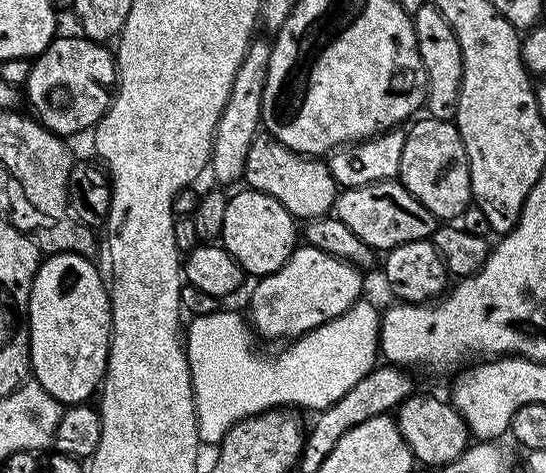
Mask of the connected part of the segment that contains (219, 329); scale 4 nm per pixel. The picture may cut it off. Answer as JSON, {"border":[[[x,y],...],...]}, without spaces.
{"border":[[[367,298],[360,299],[348,312],[343,312],[337,318],[333,318],[329,322],[325,322],[321,326],[317,326],[313,330],[309,330],[303,336],[296,336],[294,340],[290,341],[279,353],[274,356],[271,352],[262,352],[261,349],[255,345],[257,341],[256,333],[253,331],[250,323],[246,319],[243,320],[235,312],[226,312],[220,310],[213,314],[205,314],[204,316],[196,316],[190,322],[191,325],[186,325],[185,328],[185,347],[187,349],[187,361],[191,367],[191,382],[197,386],[197,419],[199,421],[199,439],[204,445],[212,444],[218,446],[222,439],[225,438],[226,432],[235,424],[241,422],[243,419],[249,419],[251,416],[260,415],[265,411],[271,409],[286,409],[290,406],[295,410],[302,410],[301,408],[312,408],[312,413],[318,414],[324,408],[333,406],[333,402],[337,402],[337,398],[341,398],[341,394],[345,394],[345,390],[350,390],[351,387],[361,382],[361,378],[365,378],[365,374],[369,374],[377,367],[377,361],[380,359],[381,353],[379,350],[379,321],[381,319],[380,309],[375,309],[373,305],[367,301]]]}

